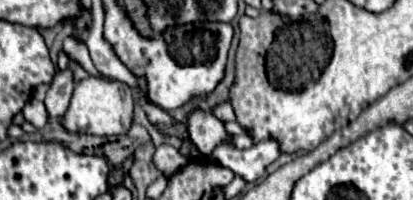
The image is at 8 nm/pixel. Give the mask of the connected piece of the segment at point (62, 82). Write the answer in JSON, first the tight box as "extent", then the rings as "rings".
{"extent":[46,67,74,117],"rings":[[[66,67],[64,71],[58,71],[50,83],[50,89],[46,93],[46,109],[52,117],[62,117],[70,97],[74,91],[74,75],[72,75],[72,67]]]}

